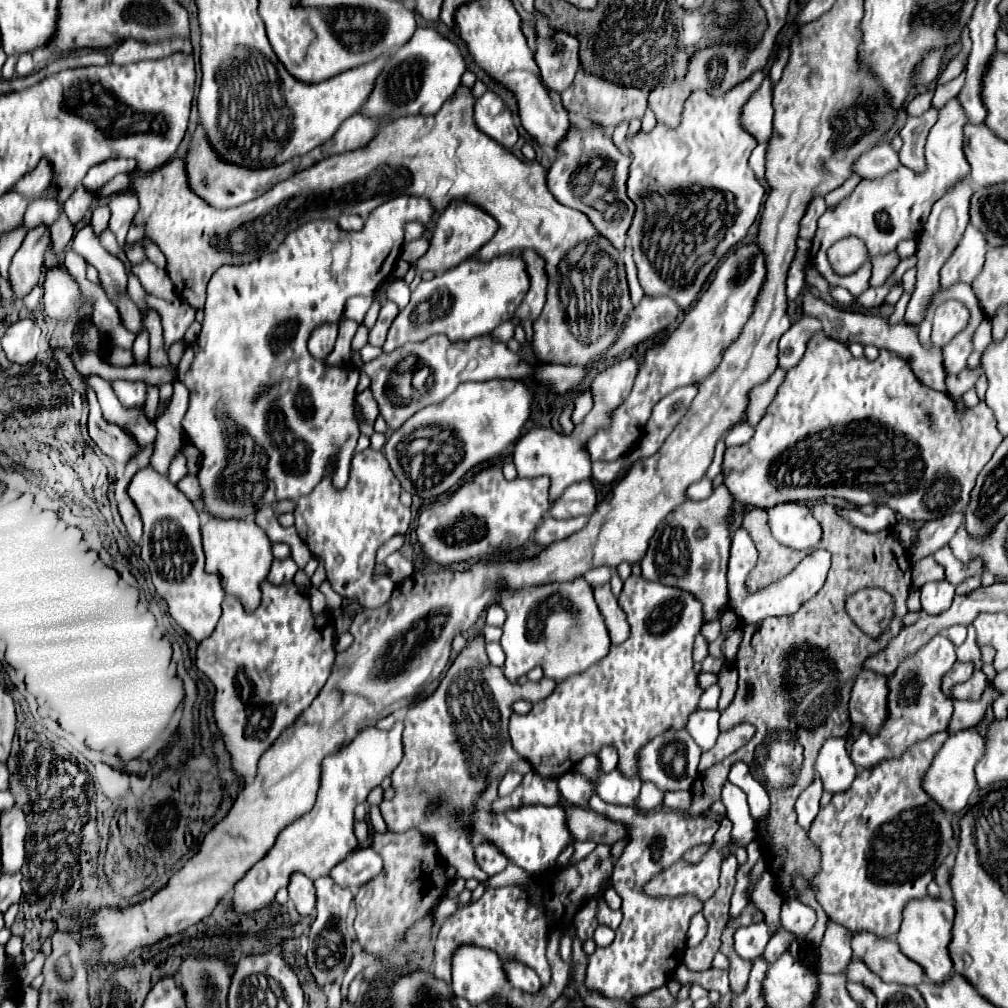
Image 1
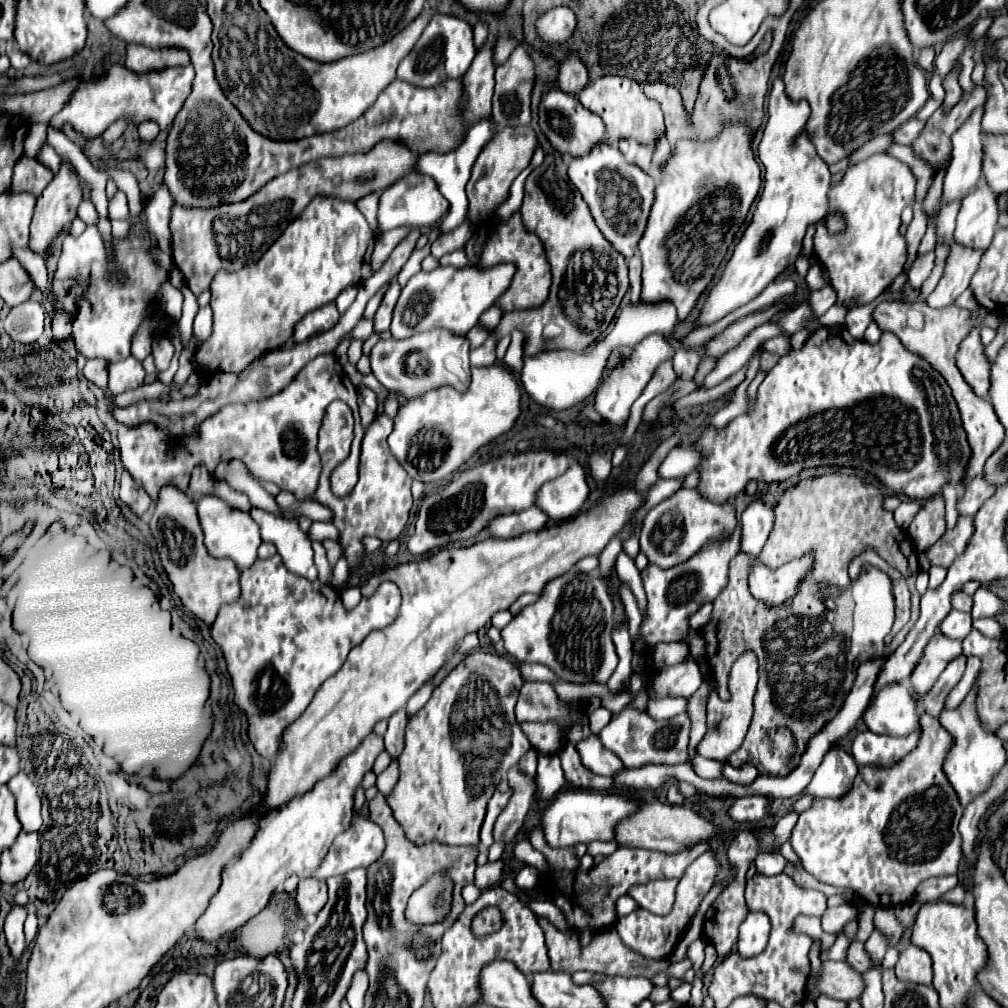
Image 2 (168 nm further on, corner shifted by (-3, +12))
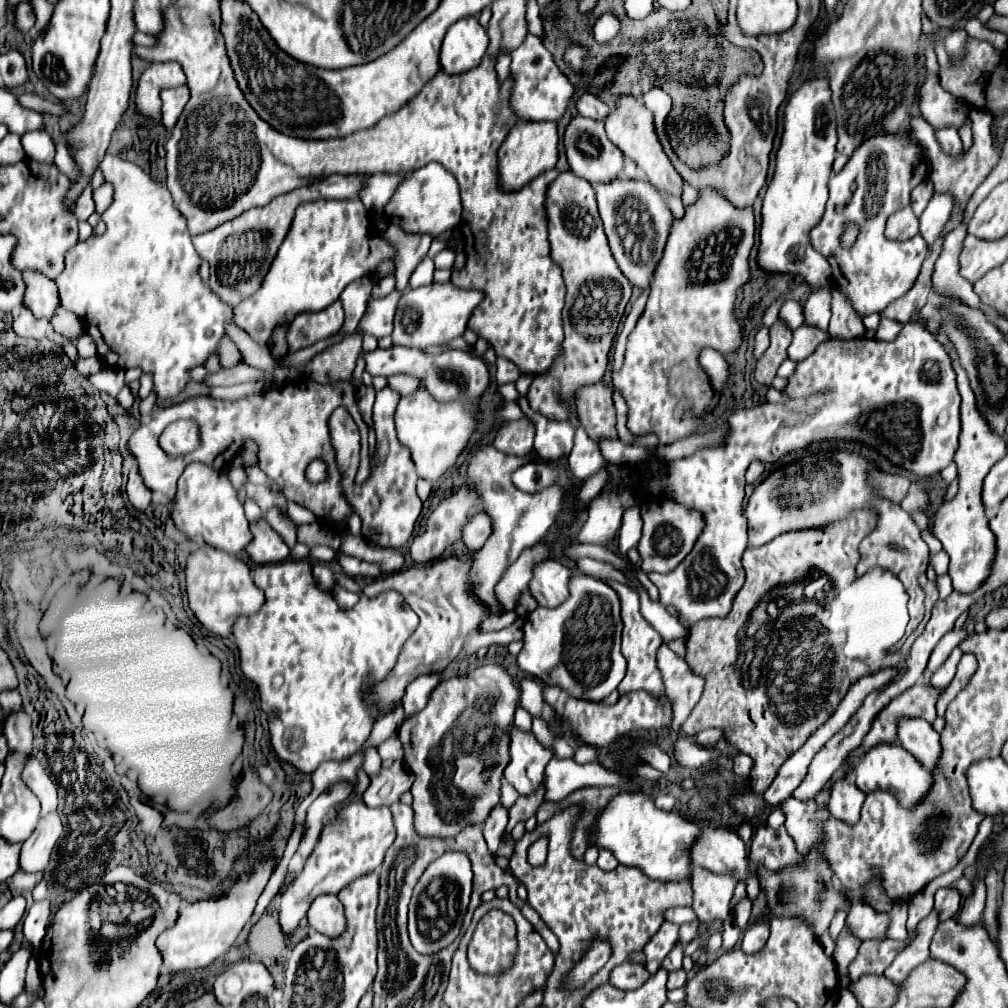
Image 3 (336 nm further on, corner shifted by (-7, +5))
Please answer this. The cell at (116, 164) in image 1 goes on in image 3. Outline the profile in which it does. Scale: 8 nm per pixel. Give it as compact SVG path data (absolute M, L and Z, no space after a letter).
M154 62L142 76L136 90L138 114L150 120L160 120L160 88L182 86L186 76L178 62Z

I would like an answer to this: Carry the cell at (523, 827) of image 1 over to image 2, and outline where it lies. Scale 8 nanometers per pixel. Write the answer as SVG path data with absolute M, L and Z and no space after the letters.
M564 791L556 795L546 809L540 811L538 827L544 833L546 843L552 849L572 847L576 843L590 843L590 841L612 841L614 839L614 825L632 815L638 809L636 801L630 801L616 793L590 793L590 791Z

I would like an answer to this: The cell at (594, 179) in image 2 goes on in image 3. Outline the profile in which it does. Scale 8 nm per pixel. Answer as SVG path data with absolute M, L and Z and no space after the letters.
M618 178L610 184L598 184L594 190L614 260L618 262L622 274L636 288L650 290L650 278L654 276L654 270L662 258L662 250L674 222L674 216L668 210L662 194L646 182L624 178Z

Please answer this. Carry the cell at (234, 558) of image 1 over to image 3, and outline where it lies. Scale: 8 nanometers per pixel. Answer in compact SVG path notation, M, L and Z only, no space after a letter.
M190 464L178 480L178 492L174 496L174 512L170 514L178 532L194 538L200 534L206 544L224 550L228 554L242 554L250 542L250 528L244 516L244 508L236 498L226 470L214 470L206 464Z

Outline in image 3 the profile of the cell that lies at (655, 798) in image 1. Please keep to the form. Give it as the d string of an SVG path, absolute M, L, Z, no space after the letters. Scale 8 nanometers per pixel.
M581 746L576 748L573 759L580 764L590 762L596 762L600 764L597 750L595 748L587 746Z

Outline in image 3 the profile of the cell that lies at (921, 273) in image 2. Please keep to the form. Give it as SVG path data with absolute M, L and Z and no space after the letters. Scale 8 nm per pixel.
M962 224L946 236L944 250L936 260L936 270L934 270L934 276L932 276L932 284L934 284L938 294L948 296L948 298L960 298L964 304L984 310L988 314L988 318L994 320L998 314L992 308L988 308L980 302L972 284L966 282L966 278L962 278L960 272L958 272L960 270L958 256L962 252L962 242L964 242L966 234L968 234L966 224Z

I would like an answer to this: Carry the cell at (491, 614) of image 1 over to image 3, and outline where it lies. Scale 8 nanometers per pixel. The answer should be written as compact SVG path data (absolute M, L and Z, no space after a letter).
M542 560L534 566L530 590L540 606L554 608L568 598L570 570L558 560Z

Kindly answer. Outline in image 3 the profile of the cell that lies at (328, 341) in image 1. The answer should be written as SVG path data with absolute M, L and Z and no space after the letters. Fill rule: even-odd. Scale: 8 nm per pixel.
M340 300L326 306L324 310L298 314L292 320L292 326L290 326L290 332L288 332L290 352L308 348L308 346L316 344L318 340L324 340L328 336L338 334L342 324L344 324L344 310L342 310ZM298 332L304 332L304 334L298 334Z

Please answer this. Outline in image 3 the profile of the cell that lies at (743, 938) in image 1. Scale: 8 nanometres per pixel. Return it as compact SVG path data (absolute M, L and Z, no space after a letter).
M752 924L746 932L744 932L744 938L742 938L742 950L746 954L756 954L764 948L764 944L768 942L768 926L766 924Z

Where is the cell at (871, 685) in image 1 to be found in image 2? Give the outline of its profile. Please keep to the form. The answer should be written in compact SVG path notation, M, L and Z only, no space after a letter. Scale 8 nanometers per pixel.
M906 679L906 683L890 683L890 687L882 687L882 691L878 691L878 695L866 707L866 711L862 715L862 721L872 733L880 733L880 735L906 737L912 731L916 731L920 721L918 721L916 701L914 701L914 697L910 693L910 681Z

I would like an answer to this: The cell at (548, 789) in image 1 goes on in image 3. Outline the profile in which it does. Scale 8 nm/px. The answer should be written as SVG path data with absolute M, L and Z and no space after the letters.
M496 806L496 808L490 812L490 816L486 818L486 822L484 822L484 838L486 838L486 844L488 844L488 848L490 848L492 854L498 850L498 846L500 846L500 836L502 836L502 832L504 832L506 824L508 824L508 816L506 816L506 814L508 814L506 808Z

